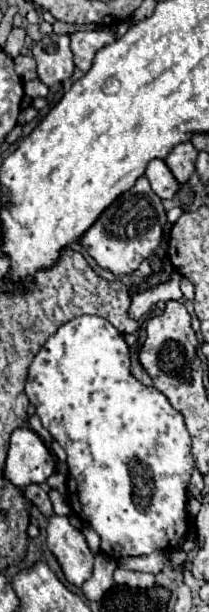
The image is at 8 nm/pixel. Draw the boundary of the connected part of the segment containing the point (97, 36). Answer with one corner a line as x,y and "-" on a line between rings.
92,29
92,31
76,31
70,35
72,43
72,53
74,53
74,65
82,71
88,71
92,65
92,59
98,49
104,45
110,45
116,41
112,31
102,31
102,29

